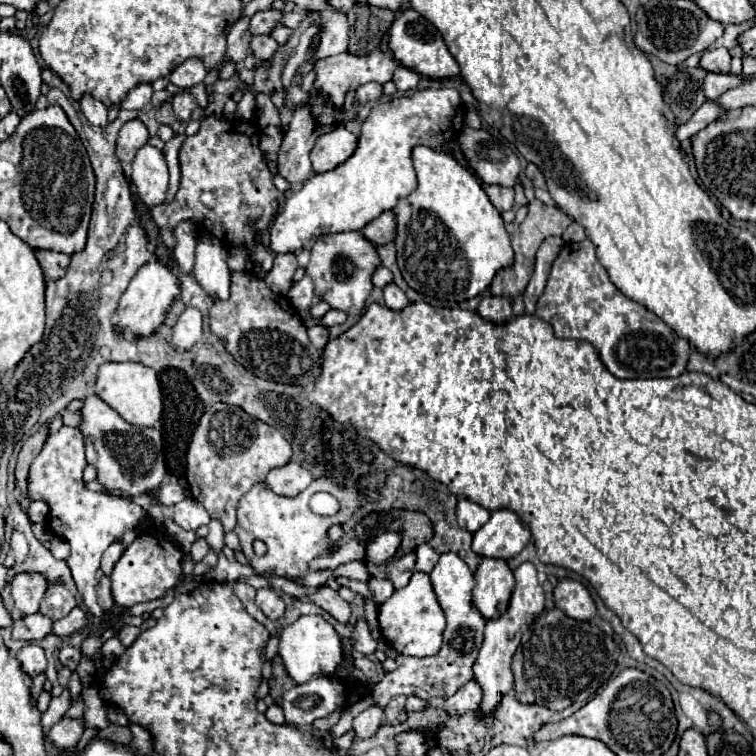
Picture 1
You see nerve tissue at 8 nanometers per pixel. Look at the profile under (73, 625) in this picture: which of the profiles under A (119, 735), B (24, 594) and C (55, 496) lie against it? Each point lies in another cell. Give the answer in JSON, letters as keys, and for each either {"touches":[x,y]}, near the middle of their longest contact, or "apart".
{"A":"apart","B":"apart","C":{"touches":[85,609]}}

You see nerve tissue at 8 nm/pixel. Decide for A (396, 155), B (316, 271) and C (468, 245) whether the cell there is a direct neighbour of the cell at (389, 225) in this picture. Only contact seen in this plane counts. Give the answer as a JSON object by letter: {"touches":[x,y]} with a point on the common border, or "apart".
{"A":{"touches":[375,218]},"B":{"touches":[368,240]},"C":{"touches":[395,224]}}

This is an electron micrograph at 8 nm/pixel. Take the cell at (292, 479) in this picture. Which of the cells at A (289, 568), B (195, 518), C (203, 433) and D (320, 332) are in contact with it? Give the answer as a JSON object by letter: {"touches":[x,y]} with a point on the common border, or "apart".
{"A":{"touches":[287,495]},"B":"apart","C":{"touches":[275,467]},"D":"apart"}

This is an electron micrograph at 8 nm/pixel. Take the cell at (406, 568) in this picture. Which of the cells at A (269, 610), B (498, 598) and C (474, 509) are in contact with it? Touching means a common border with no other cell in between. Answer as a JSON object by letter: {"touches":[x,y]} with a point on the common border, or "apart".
{"A":"apart","B":"apart","C":"apart"}

